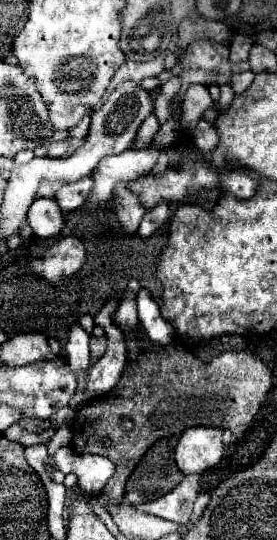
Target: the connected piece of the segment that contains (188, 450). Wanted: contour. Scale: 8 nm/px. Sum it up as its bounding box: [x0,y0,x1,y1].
[176,427,222,475]

